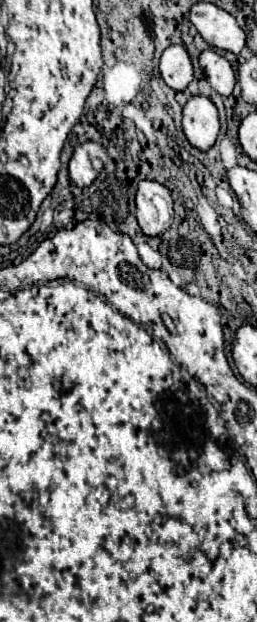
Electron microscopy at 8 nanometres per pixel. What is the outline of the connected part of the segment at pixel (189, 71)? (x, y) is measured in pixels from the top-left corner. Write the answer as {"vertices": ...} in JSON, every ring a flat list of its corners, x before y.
{"vertices":[[169,46,161,56,161,78,177,92,185,90,193,80,193,64,183,46]]}

